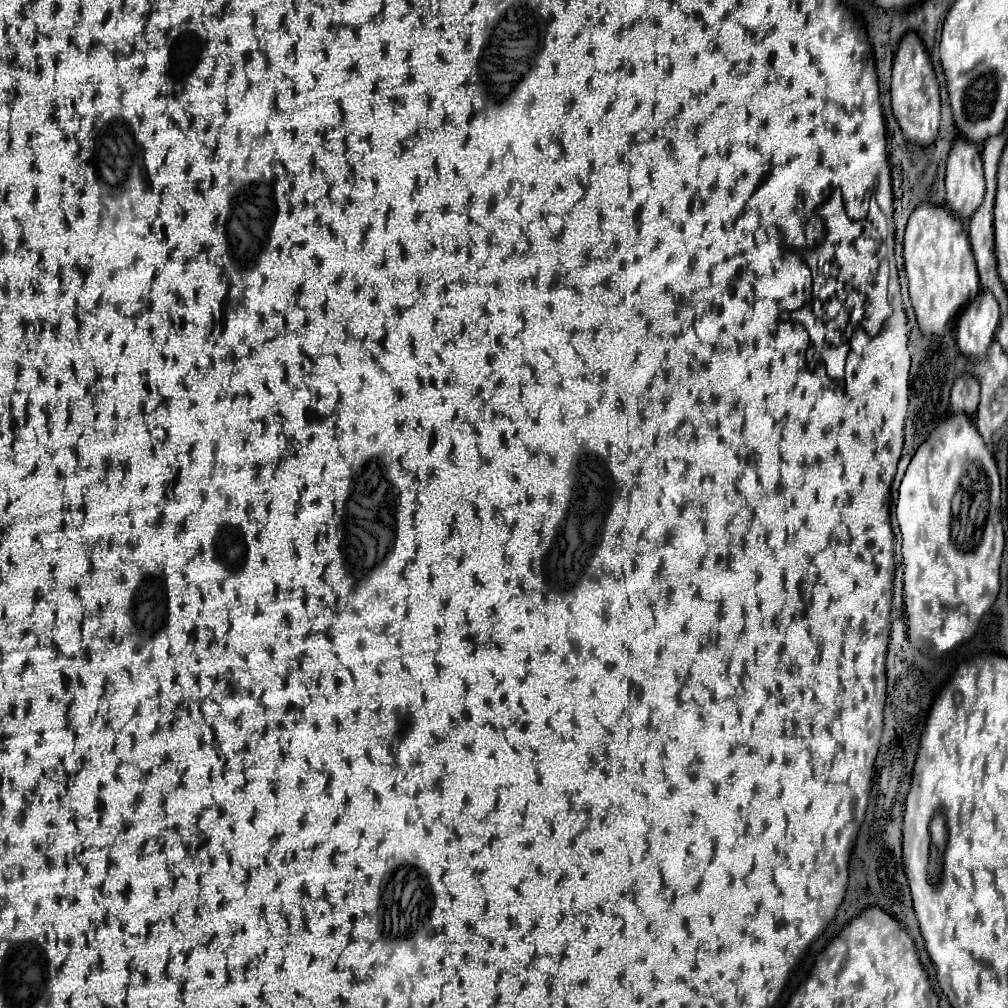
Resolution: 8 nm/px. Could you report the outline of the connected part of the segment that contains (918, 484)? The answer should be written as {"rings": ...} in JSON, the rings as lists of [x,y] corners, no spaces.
{"rings":[[[952,414],[936,424],[926,442],[916,450],[900,484],[896,518],[902,532],[904,554],[904,608],[908,616],[908,638],[914,648],[940,656],[970,640],[980,618],[994,604],[1000,590],[1000,560],[1004,552],[1004,530],[1000,522],[1000,476],[994,454],[976,432],[968,414]]]}

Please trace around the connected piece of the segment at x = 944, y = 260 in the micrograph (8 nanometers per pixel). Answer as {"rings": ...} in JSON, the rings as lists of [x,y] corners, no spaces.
{"rings":[[[930,202],[918,204],[906,226],[904,260],[918,326],[922,334],[942,336],[946,326],[956,320],[958,310],[972,302],[972,298],[980,292],[976,262],[962,220],[956,220],[956,216],[948,212],[948,206],[934,206]]]}

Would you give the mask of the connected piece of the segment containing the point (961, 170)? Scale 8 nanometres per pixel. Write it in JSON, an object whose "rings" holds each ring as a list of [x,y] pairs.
{"rings":[[[956,138],[946,160],[946,204],[968,220],[984,198],[982,158],[976,144]]]}

